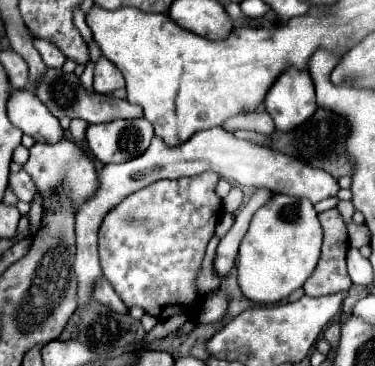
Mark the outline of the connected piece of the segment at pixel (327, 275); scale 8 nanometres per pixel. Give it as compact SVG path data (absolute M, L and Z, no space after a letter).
M337 208L325 210L319 214L321 226L325 230L321 258L311 274L311 278L303 284L307 296L323 296L323 294L337 294L347 292L351 288L351 278L345 266L345 254L349 248L347 228Z

